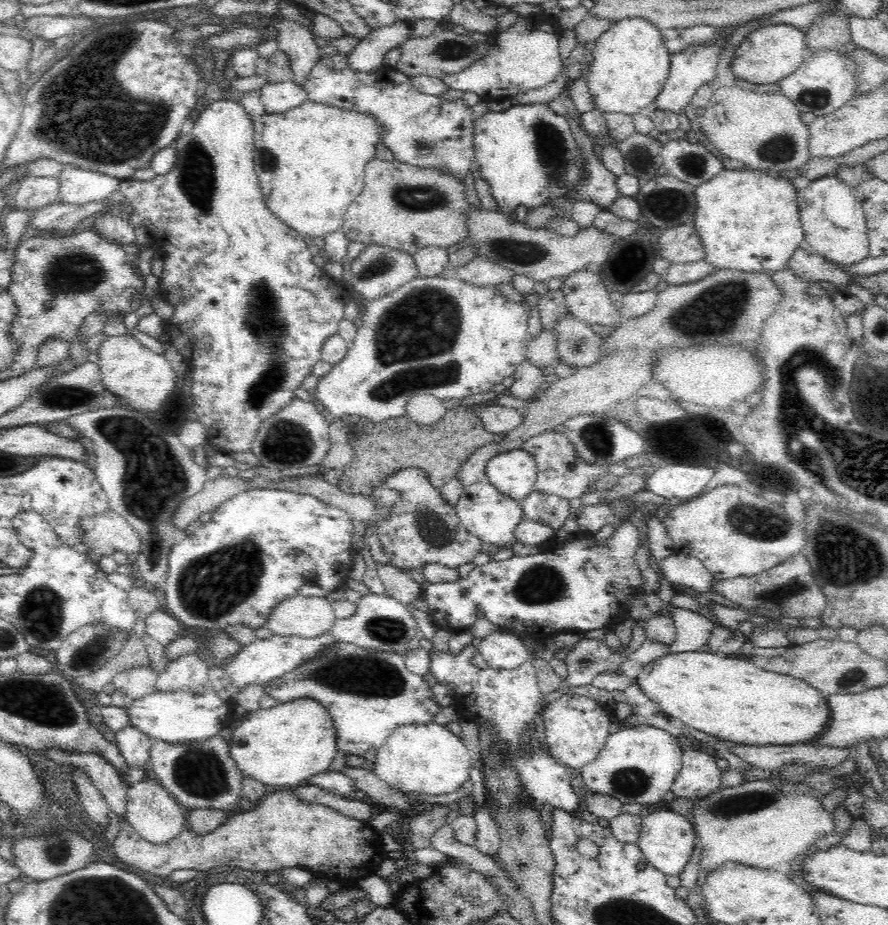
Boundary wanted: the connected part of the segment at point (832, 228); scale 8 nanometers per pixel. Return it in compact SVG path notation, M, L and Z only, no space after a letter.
M834 174L818 177L798 190L797 199L801 225L805 232L805 246L811 252L838 265L851 265L868 256L867 218L860 199L848 183Z

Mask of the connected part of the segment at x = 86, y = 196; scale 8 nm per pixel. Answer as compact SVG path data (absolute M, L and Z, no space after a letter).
M66 164L62 167L58 181L60 181L58 200L80 206L87 202L116 198L122 180L95 170Z

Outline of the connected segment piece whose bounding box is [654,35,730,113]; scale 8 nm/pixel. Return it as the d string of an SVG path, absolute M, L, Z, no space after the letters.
M722 35L720 40L715 43L698 44L698 46L690 46L686 50L682 50L682 52L670 54L670 74L668 74L668 80L664 83L663 89L654 101L655 110L682 112L690 104L698 88L702 85L710 84L716 78L718 58L724 52L724 43L729 38L730 36Z

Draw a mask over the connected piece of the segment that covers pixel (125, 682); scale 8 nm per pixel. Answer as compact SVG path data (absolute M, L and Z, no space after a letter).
M138 666L122 670L112 682L116 690L133 699L142 698L156 690L158 674L150 666Z

